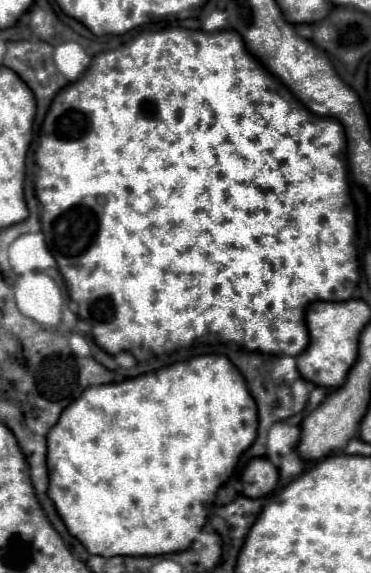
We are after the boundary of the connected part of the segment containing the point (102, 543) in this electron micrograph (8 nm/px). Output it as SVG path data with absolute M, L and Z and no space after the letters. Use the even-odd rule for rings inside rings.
M204 354L194 356L184 362L176 362L172 366L160 368L156 372L148 372L136 378L128 378L122 382L90 386L82 392L78 400L74 400L48 432L48 474L50 488L48 496L56 504L58 514L62 516L68 532L78 538L90 554L100 556L156 556L184 550L194 536L202 530L208 518L208 502L214 498L218 486L232 474L238 454L250 448L258 430L258 410L254 406L254 398L250 396L242 374L232 366L232 362L222 354Z

